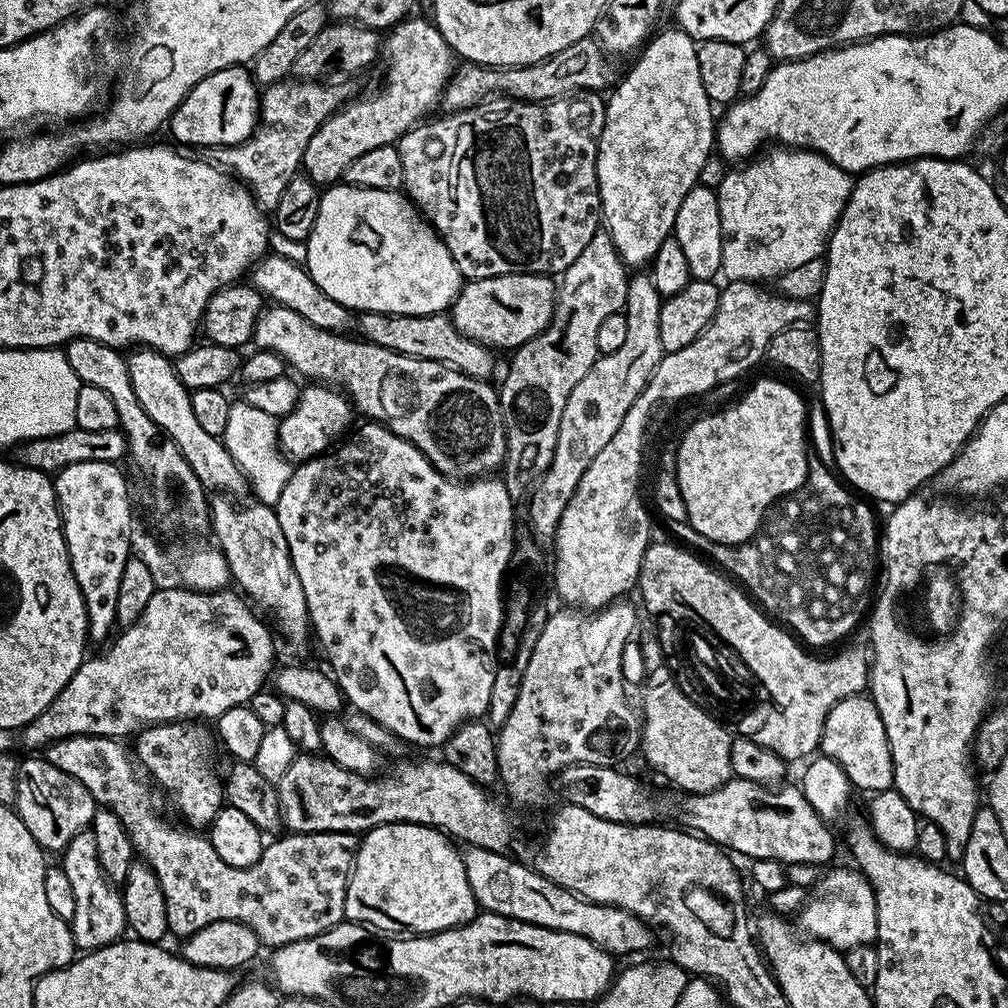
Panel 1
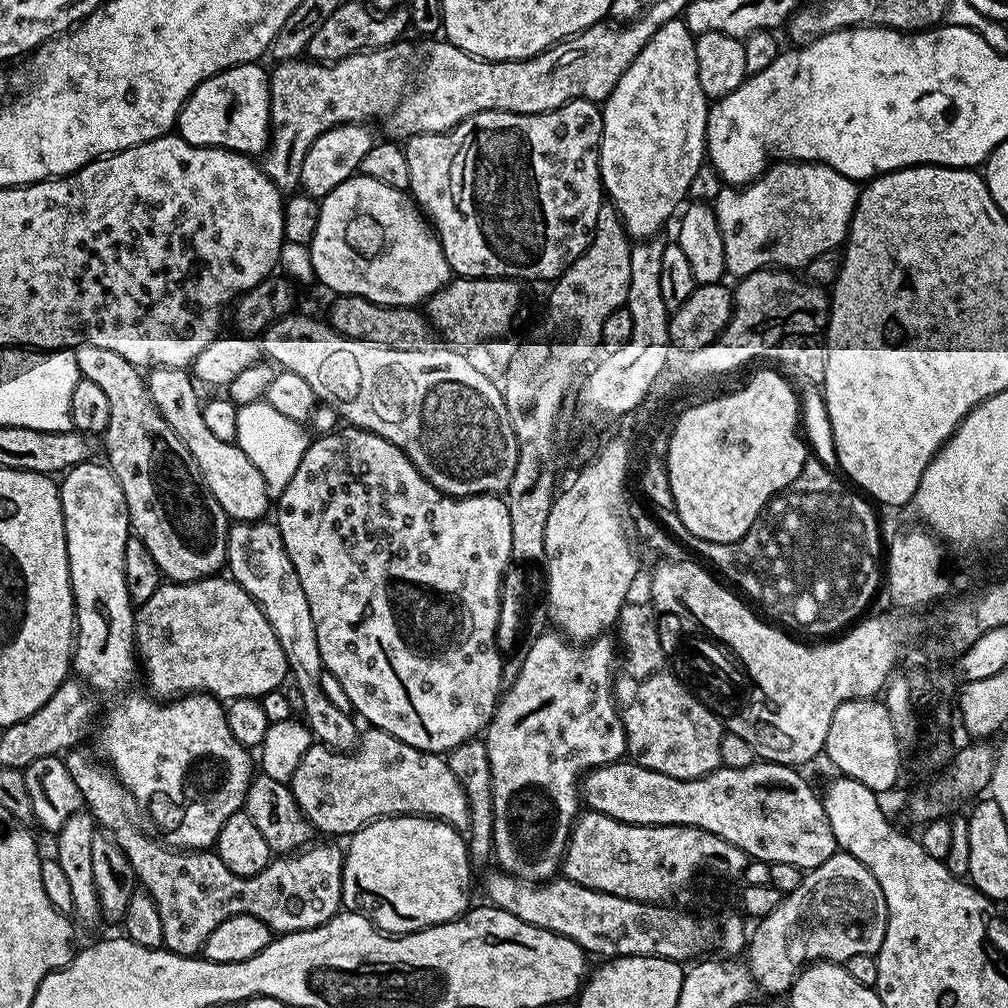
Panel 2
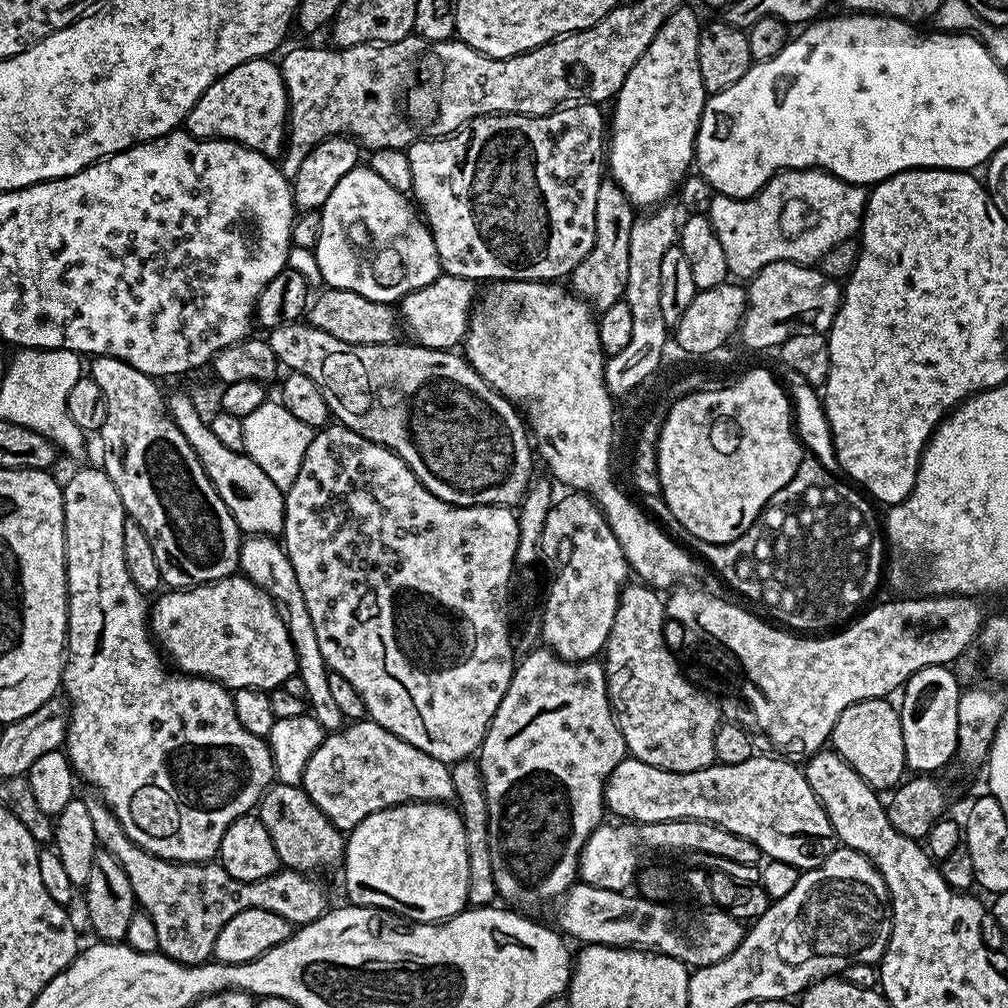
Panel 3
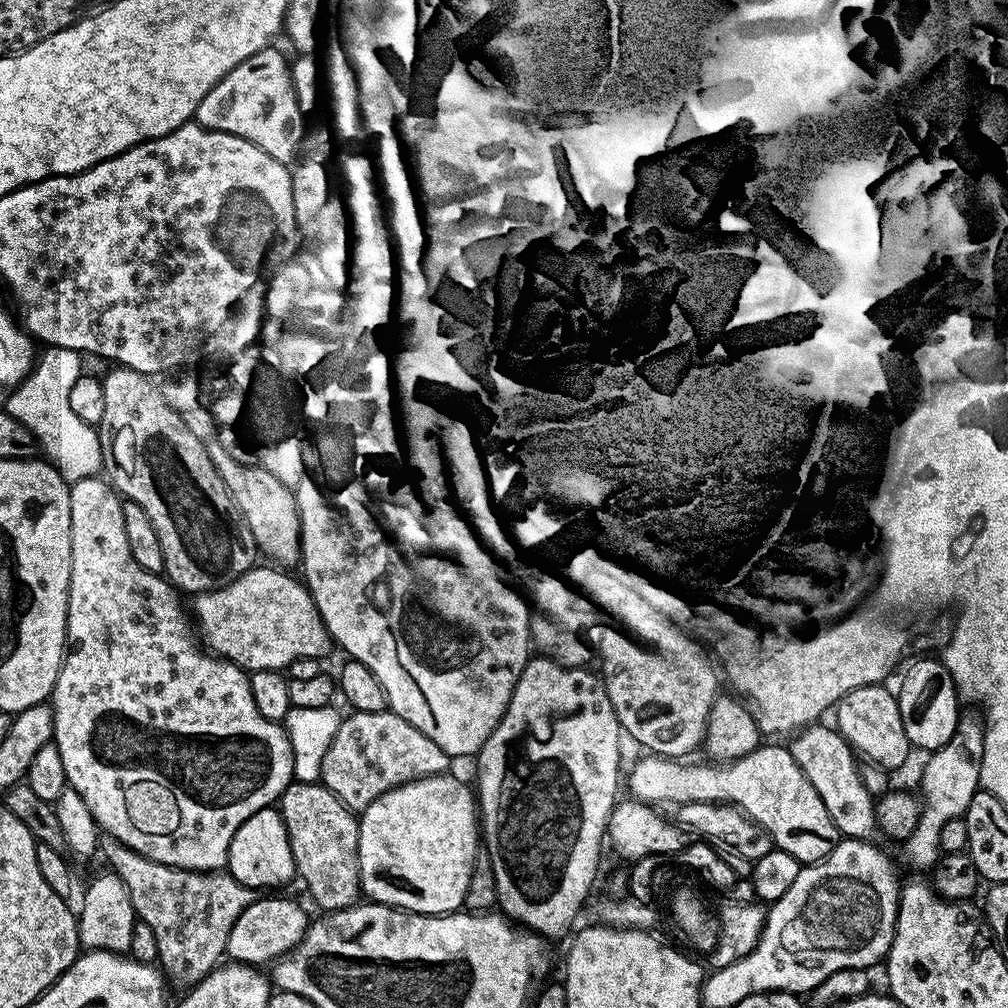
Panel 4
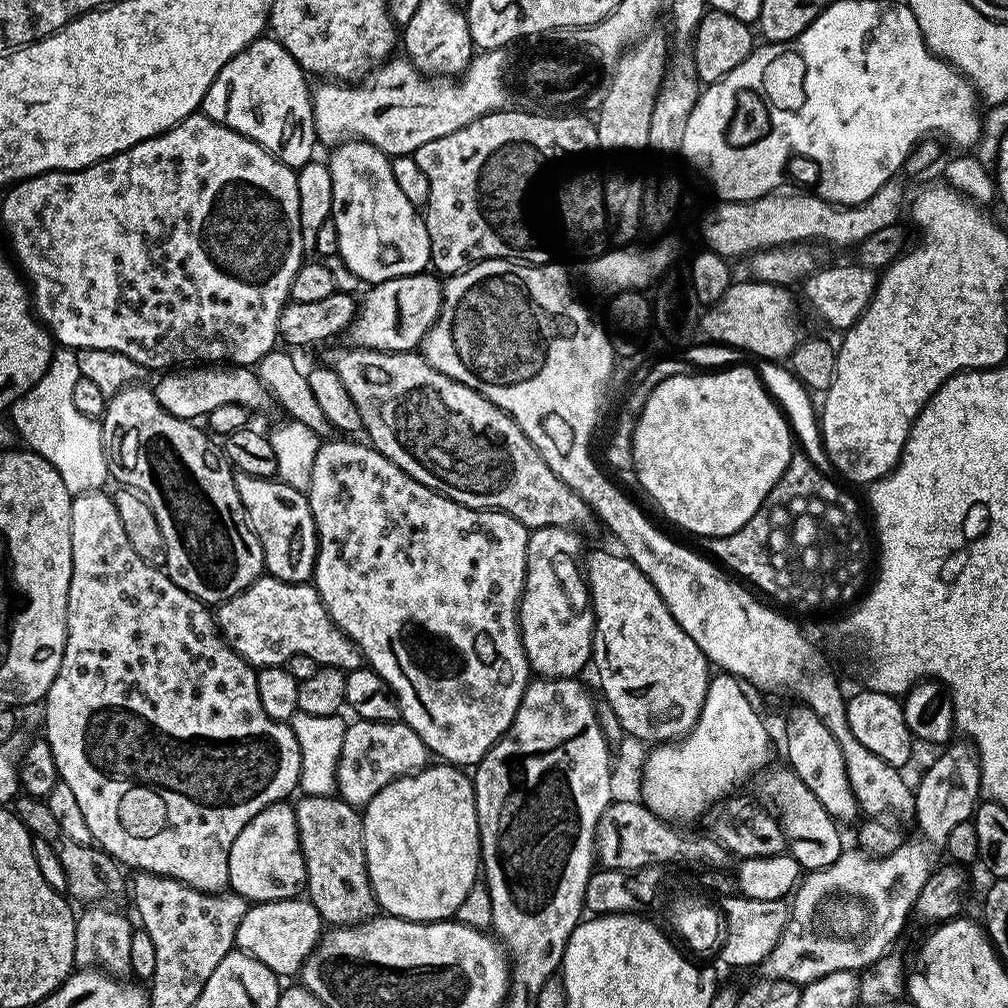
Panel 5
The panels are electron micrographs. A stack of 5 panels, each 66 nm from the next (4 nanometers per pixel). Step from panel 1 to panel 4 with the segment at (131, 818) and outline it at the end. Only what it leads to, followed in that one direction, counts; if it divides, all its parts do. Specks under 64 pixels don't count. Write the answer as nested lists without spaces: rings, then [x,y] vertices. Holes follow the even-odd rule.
[[[107,834],[101,835],[98,852],[101,857],[104,855],[104,860],[108,863],[105,865],[119,875],[125,883],[137,921],[150,926],[150,930],[154,930],[154,939],[158,941],[156,959],[162,965],[162,972],[167,983],[191,986],[205,980],[213,968],[225,959],[230,930],[234,922],[238,922],[238,914],[242,914],[242,910],[246,910],[246,906],[252,904],[253,889],[242,886],[224,870],[187,872],[184,868],[171,868],[165,864],[159,864],[130,850]]]

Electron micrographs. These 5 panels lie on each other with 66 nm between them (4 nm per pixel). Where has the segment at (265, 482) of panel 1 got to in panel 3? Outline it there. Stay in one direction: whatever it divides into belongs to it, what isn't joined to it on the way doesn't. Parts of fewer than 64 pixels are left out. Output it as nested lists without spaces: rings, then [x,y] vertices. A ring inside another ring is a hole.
[[[265,402],[254,410],[254,414],[243,417],[243,421],[244,451],[251,460],[258,462],[258,466],[262,466],[262,474],[266,474],[274,486],[287,490],[298,478],[298,470],[302,470],[306,450],[314,435],[313,428],[294,418],[294,414],[279,402]]]

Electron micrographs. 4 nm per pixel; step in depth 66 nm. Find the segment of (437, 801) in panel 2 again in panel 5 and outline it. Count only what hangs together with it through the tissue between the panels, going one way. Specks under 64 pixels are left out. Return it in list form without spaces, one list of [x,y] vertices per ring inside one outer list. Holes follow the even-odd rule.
[[[353,719],[345,727],[342,738],[342,754],[336,767],[336,792],[339,799],[353,806],[368,804],[378,790],[391,780],[411,776],[429,767],[430,753],[422,738],[408,724],[390,720]]]

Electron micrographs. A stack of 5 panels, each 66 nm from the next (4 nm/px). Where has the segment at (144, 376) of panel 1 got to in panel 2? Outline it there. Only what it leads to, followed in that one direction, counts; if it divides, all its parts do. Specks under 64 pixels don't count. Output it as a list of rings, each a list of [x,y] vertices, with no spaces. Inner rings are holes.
[[[153,367],[147,373],[148,393],[158,406],[162,418],[170,422],[174,434],[182,438],[182,442],[194,454],[194,462],[198,462],[198,470],[218,506],[226,513],[229,521],[232,522],[260,522],[269,515],[268,499],[270,493],[266,486],[266,480],[262,474],[258,474],[258,466],[242,454],[242,450],[237,444],[222,442],[219,438],[214,438],[214,434],[204,421],[204,404],[200,396],[196,393],[198,384],[195,379],[183,368],[161,368]]]

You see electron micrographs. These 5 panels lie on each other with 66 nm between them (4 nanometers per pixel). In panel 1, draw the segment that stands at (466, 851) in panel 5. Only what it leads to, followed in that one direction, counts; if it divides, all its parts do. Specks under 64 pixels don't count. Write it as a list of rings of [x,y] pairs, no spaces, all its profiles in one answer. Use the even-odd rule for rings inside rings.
[[[383,824],[363,833],[356,849],[356,863],[352,865],[352,875],[348,877],[348,889],[346,890],[346,902],[344,903],[345,921],[363,924],[372,930],[381,928],[382,931],[388,932],[384,934],[431,934],[458,928],[460,925],[470,922],[477,914],[478,905],[474,894],[470,890],[470,882],[466,878],[466,866],[464,865],[461,849],[440,829],[431,828],[428,824]]]

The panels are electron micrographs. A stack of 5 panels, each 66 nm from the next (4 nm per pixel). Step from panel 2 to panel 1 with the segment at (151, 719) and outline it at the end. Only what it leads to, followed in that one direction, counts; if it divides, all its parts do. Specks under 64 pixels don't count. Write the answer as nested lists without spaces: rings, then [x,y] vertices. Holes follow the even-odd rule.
[[[200,722],[154,724],[145,727],[135,737],[135,739],[137,738],[136,752],[134,748],[134,756],[139,767],[143,771],[145,768],[149,772],[147,775],[161,789],[164,787],[172,795],[177,810],[189,820],[187,823],[196,830],[203,829],[203,824],[204,827],[211,825],[212,820],[226,804],[221,777],[216,777],[216,772],[212,769],[213,737],[210,732],[210,737],[208,737],[208,732],[203,726],[205,727]]]

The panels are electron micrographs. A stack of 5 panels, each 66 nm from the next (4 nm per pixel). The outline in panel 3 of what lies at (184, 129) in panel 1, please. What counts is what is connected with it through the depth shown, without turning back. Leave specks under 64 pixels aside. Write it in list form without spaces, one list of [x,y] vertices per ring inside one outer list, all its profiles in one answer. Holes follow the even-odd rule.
[[[257,58],[242,62],[204,91],[188,111],[186,130],[200,140],[234,140],[250,150],[276,158],[286,148],[287,120],[288,91],[280,65],[268,58]]]

